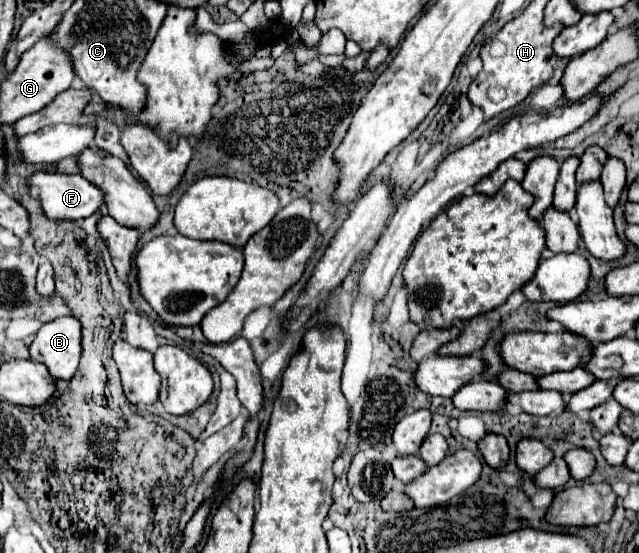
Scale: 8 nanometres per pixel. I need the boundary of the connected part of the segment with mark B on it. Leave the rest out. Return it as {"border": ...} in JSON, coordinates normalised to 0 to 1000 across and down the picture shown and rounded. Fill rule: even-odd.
{"border":[[[114,571],[70,582],[45,626],[49,651],[77,665],[89,687],[111,687],[127,644],[127,586]]]}

